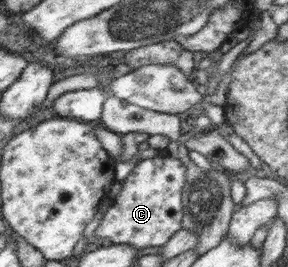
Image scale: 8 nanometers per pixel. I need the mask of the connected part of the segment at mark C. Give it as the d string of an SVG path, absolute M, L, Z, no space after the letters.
M157 152L154 157L140 159L132 168L130 173L121 181L121 189L116 196L110 199L102 219L100 219L94 234L90 239L108 241L110 245L126 245L135 249L148 247L162 247L180 229L183 215L180 191L184 182L185 168L175 158L162 158Z

